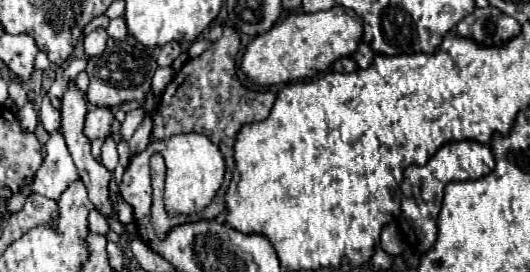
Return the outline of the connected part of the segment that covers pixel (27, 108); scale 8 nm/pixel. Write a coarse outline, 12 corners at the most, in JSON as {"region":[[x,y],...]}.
{"region":[[31,101],[19,111],[19,123],[25,133],[35,133],[37,111]]}

